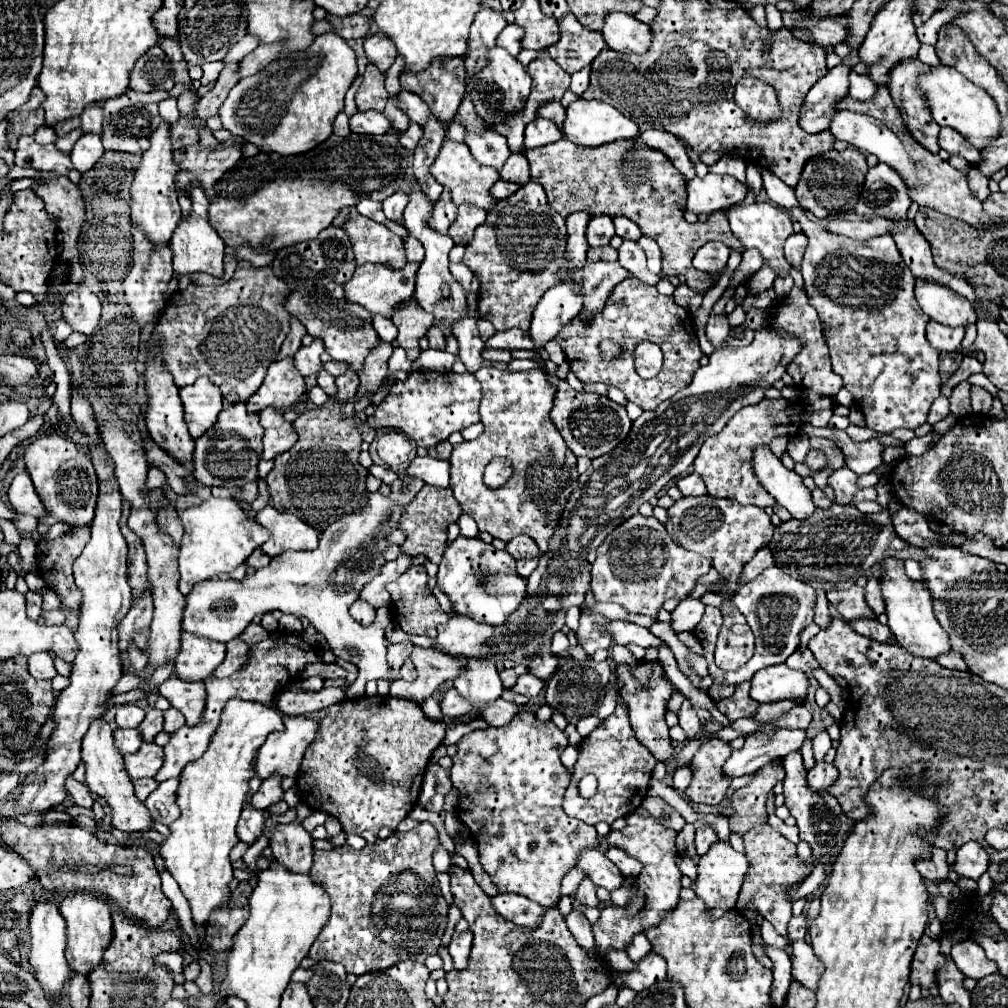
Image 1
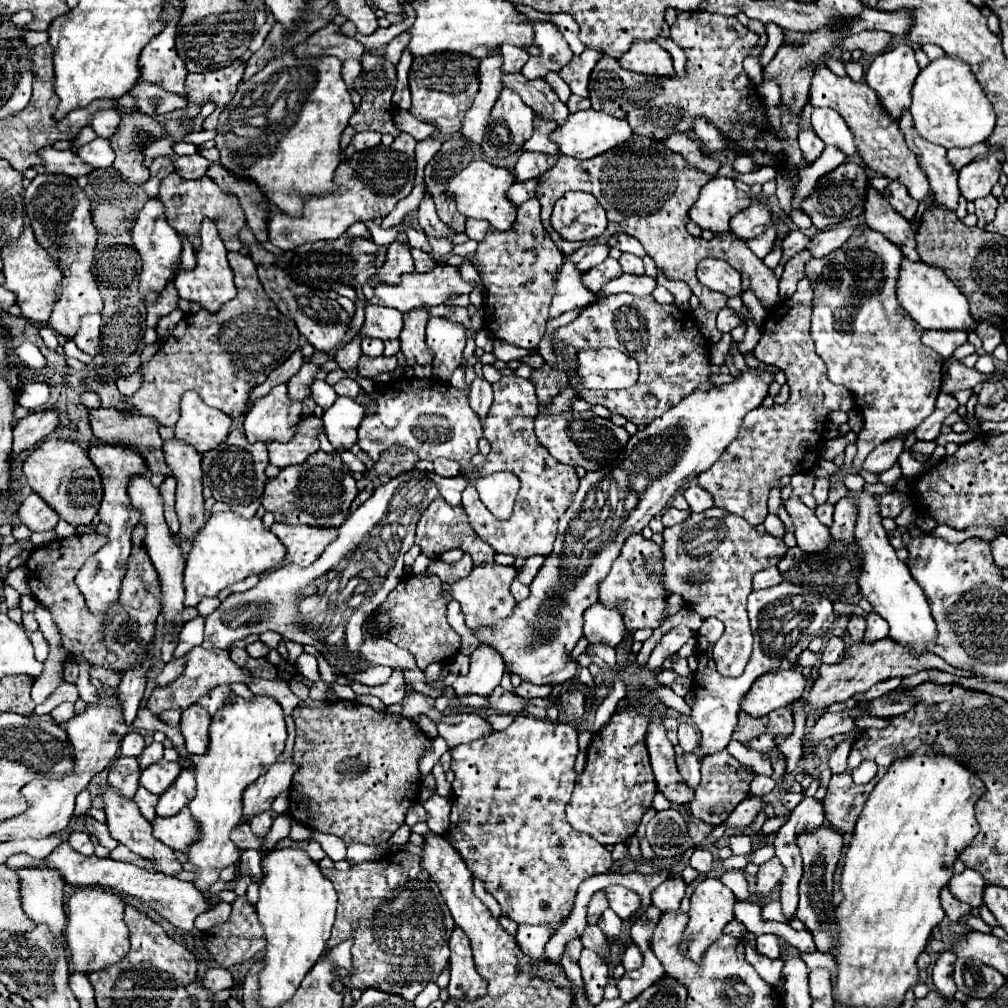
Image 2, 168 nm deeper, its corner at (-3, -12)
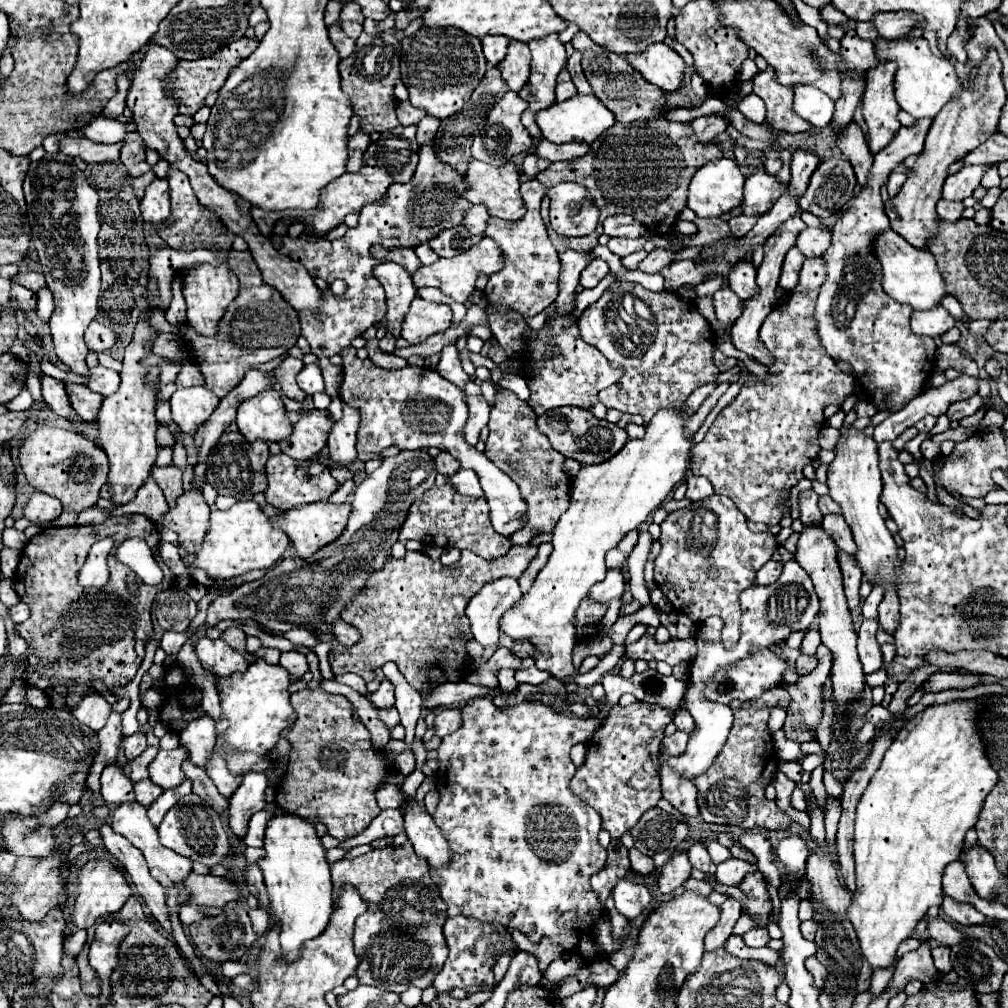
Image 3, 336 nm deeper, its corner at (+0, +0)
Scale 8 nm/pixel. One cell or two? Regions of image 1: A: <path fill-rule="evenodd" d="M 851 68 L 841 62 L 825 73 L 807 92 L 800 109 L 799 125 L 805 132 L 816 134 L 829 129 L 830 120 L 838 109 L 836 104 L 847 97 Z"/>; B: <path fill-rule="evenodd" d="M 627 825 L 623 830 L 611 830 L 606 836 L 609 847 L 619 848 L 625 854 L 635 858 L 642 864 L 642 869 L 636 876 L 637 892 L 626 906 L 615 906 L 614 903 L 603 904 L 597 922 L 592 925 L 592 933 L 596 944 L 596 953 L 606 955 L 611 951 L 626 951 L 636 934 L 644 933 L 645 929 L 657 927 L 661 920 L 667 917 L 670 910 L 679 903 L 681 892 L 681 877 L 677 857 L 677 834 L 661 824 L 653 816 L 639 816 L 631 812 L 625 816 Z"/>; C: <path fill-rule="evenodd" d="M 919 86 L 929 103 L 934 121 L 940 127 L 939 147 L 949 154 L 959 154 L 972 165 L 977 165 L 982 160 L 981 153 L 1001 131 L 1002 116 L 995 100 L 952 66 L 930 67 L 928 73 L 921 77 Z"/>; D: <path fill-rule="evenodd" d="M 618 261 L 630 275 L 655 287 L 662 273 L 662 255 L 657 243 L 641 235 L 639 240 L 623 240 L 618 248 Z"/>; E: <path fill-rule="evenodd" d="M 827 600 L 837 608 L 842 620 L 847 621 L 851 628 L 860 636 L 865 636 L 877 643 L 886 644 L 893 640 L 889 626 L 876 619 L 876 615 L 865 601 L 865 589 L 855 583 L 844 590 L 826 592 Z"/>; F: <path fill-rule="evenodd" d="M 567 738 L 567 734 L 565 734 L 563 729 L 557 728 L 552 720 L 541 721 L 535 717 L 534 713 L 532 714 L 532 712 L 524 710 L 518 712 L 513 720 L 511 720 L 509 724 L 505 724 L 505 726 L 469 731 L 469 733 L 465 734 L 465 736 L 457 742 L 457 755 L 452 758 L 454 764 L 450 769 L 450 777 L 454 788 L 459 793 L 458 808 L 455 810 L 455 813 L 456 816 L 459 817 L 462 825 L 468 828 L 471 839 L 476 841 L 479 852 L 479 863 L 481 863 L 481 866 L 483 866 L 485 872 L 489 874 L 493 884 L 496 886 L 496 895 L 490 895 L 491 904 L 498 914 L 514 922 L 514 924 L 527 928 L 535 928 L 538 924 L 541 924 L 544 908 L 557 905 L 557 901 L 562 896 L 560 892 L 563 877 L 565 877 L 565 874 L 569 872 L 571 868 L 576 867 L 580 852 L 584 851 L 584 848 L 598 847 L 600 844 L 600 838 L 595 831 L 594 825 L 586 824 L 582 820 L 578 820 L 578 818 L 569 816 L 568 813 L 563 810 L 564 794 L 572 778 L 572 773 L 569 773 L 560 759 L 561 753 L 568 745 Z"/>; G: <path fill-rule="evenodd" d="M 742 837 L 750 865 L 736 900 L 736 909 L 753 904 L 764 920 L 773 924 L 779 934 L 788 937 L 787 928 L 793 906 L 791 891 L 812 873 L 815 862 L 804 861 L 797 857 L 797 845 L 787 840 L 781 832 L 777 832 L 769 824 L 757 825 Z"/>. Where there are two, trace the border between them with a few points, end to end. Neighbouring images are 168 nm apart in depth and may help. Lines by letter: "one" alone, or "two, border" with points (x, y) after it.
A: one
B: one
C: two, border (940, 127), (948, 126), (956, 129), (980, 153)
D: two, border (636, 240), (645, 254), (646, 267), (659, 275)
E: two, border (875, 619), (861, 617), (848, 622)
F: two, border (497, 891), (520, 893), (543, 908)
G: one

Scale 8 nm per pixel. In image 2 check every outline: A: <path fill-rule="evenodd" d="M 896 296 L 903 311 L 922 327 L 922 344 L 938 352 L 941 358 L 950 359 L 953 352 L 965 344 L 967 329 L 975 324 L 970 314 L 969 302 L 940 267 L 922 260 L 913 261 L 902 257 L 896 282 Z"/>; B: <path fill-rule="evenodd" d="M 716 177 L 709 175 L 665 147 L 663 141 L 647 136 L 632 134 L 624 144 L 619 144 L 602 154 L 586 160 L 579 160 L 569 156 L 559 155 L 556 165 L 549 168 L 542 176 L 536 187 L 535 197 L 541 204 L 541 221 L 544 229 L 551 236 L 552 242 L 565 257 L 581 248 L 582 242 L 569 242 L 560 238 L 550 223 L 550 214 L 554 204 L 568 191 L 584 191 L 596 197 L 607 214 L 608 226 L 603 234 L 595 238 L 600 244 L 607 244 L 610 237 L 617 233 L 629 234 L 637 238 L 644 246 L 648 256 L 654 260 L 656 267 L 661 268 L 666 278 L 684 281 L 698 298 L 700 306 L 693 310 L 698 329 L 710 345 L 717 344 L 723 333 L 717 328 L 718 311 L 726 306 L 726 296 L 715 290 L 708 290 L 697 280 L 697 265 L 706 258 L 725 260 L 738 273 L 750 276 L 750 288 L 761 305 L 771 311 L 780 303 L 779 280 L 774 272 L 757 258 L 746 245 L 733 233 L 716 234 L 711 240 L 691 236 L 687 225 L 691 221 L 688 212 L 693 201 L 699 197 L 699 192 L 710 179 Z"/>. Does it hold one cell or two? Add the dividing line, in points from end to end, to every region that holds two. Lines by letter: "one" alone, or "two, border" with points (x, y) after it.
A: two, border (923, 330), (930, 328), (952, 328), (966, 331)
B: one

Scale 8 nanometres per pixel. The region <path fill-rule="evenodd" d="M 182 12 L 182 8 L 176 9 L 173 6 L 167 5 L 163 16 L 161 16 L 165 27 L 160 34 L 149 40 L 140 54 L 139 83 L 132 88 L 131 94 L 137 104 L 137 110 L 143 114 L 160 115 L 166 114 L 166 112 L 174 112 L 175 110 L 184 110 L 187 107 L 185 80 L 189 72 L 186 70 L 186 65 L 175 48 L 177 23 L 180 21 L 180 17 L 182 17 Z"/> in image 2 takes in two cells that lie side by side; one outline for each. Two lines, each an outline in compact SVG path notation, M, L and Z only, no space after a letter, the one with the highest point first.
M169 5L165 7L161 16L165 27L160 34L149 40L140 54L138 82L159 85L165 92L185 97L185 80L189 72L175 48L177 23L182 12L182 8L176 9Z
M138 83L131 90L137 104L137 110L146 115L166 114L175 110L184 110L188 101L185 97L165 92L159 85Z

